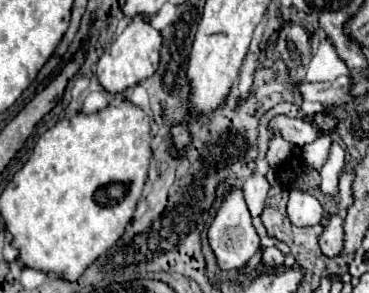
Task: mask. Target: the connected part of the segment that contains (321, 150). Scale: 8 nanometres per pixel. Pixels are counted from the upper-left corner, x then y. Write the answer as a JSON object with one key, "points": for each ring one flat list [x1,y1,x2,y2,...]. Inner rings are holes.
{"points":[[322,135,320,139,316,139,316,143,310,143,308,147,302,147,302,159,304,163,308,163,310,167,318,169,324,165,326,157,328,157,328,149,330,149,332,137,330,135]]}

